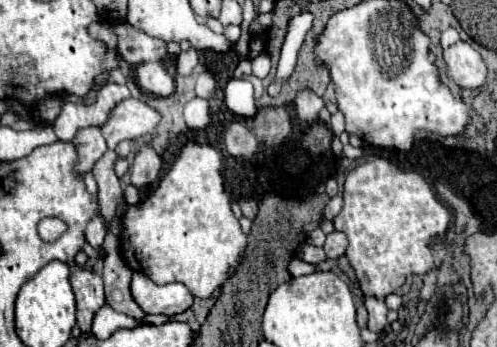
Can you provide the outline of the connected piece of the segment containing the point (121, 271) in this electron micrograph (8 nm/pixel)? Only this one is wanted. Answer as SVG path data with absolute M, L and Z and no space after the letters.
M108 231L102 243L104 249L104 291L106 291L106 303L134 319L142 319L146 313L140 309L140 305L130 295L130 279L132 271L118 255L118 237Z

